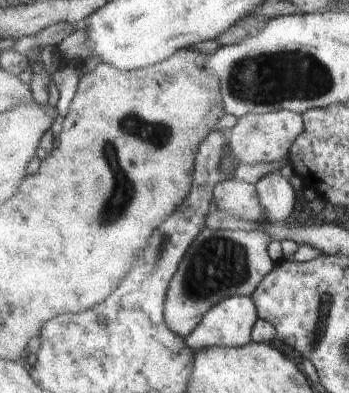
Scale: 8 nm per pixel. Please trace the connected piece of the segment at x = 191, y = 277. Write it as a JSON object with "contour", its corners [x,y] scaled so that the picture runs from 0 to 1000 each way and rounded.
{"contour":[[[585,583],[490,723],[476,804],[501,845],[539,860],[582,824],[585,807],[642,761],[682,751],[722,756],[765,697],[794,679],[794,667],[768,646],[779,611],[768,588]]]}

